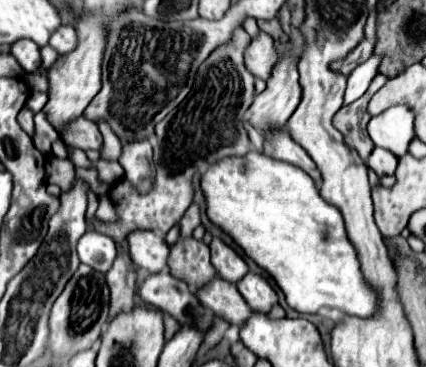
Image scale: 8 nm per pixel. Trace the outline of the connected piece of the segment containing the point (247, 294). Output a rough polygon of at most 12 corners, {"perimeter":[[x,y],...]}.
{"perimeter":[[257,274],[237,284],[253,312],[269,314],[277,294]]}

